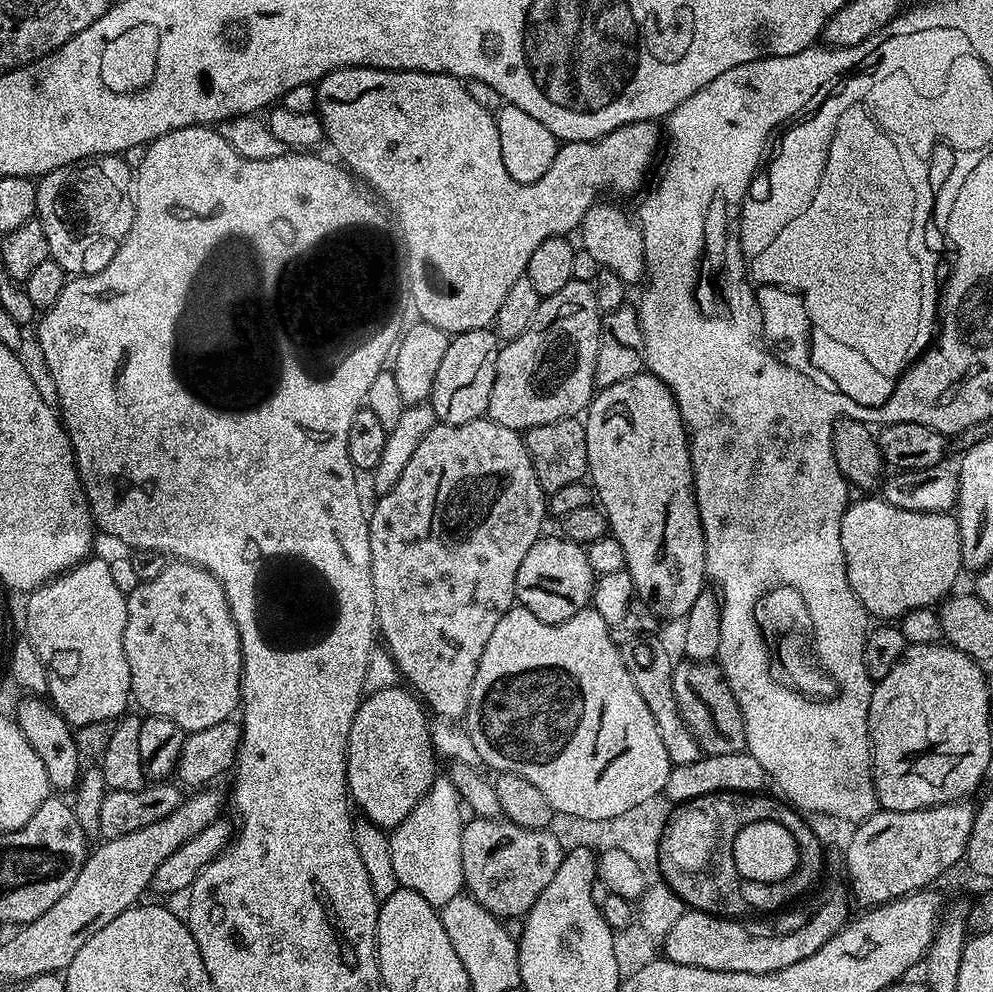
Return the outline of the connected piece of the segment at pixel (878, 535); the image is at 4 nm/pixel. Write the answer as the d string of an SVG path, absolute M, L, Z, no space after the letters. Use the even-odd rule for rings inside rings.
M883 498L853 499L844 512L840 537L850 590L858 594L869 617L880 622L896 622L910 610L939 605L955 589L952 587L962 573L958 522L955 515L946 512L902 510L898 506L890 506Z

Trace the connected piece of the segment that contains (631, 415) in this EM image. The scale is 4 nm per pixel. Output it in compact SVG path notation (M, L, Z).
M645 370L634 374L630 378L622 378L622 382L614 382L614 386L606 386L599 389L593 395L592 403L586 409L587 416L588 420L585 419L583 425L586 430L586 458L588 459L590 484L594 489L595 499L602 505L604 514L608 518L611 536L622 546L626 570L632 579L635 595L639 599L648 601L649 608L656 613L657 617L677 616L677 618L683 618L687 616L690 606L694 606L694 602L698 599L698 594L702 594L706 590L706 573L704 570L706 566L706 550L704 549L704 531L700 521L700 508L696 504L696 489L692 479L692 454L688 430L684 426L684 419L678 410L674 394L657 376Z

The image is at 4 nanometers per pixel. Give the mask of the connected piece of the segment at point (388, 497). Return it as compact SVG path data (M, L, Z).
M481 418L474 422L466 422L465 424L437 423L436 427L430 430L430 434L426 434L426 438L422 438L422 442L418 445L418 450L414 450L414 458L410 458L410 462L406 462L406 470L402 470L402 478L398 478L398 482L394 482L392 489L383 493L379 499L380 501L377 502L376 509L371 509L368 517L370 558L372 559L372 577L374 578L374 606L376 607L376 627L378 629L379 639L382 641L382 644L384 640L385 645L383 644L383 647L386 649L388 655L392 657L392 661L396 663L397 673L399 673L403 679L405 676L405 678L409 680L407 683L419 693L423 703L430 708L432 706L433 709L431 708L431 711L433 713L436 711L435 715L437 717L453 722L459 721L461 718L467 717L468 714L470 688L474 686L474 674L478 674L478 662L482 658L482 650L486 650L486 642L490 642L490 634L494 634L494 626L498 626L500 619L517 603L516 579L518 578L518 566L522 566L522 558L526 558L526 554L530 551L530 546L534 546L534 542L541 539L542 533L545 531L545 529L543 530L544 516L546 517L546 493L544 487L538 482L538 474L534 470L534 462L530 458L530 454L524 445L523 435L514 430L510 430L506 426L498 426L498 422L487 418Z

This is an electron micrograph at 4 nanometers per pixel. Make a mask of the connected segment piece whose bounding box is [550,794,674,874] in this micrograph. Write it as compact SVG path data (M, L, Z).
M661 794L654 798L646 798L641 805L626 810L616 818L586 819L574 814L555 813L550 831L563 849L570 847L586 847L604 851L618 849L625 851L634 862L642 866L646 874L651 873L658 865L658 848L663 832L674 810L670 799Z

